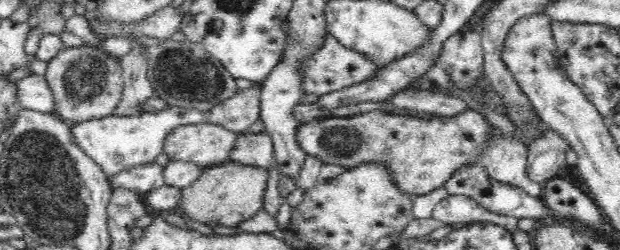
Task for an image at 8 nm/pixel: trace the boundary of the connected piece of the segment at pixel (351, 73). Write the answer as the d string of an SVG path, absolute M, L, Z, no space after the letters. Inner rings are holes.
M326 33L321 43L308 56L302 60L302 93L305 95L317 94L322 97L361 83L372 80L384 68L378 61L364 56L356 49L346 48L338 42L336 37Z

